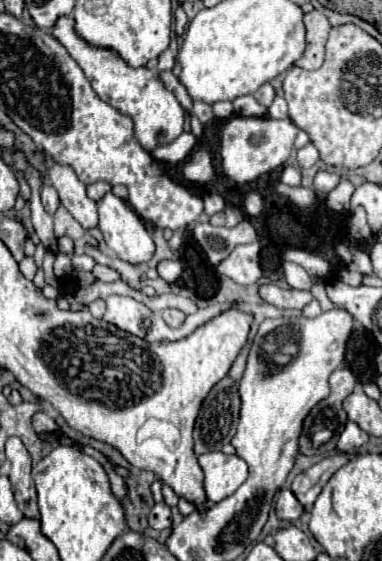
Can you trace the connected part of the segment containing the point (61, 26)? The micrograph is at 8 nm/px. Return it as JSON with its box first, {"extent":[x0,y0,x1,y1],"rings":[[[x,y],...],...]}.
{"extent":[52,16,184,150],"rings":[[[62,16],[52,26],[52,36],[68,50],[68,54],[82,68],[86,78],[90,80],[94,92],[110,106],[128,114],[134,120],[134,136],[138,138],[144,150],[152,150],[158,144],[168,144],[176,140],[184,130],[184,108],[176,100],[176,96],[166,90],[164,82],[158,78],[158,72],[150,68],[130,68],[116,50],[98,48],[80,38],[74,30],[74,18]]]}

